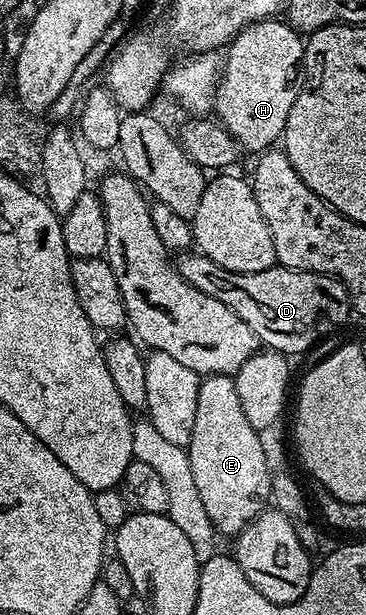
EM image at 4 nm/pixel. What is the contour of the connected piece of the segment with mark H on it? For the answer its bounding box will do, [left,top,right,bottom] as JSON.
[215,18,305,154]

